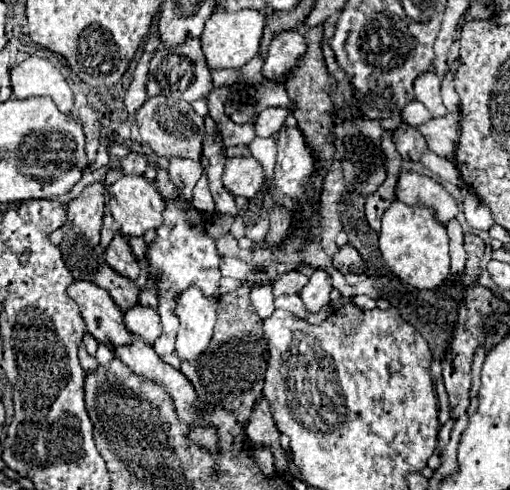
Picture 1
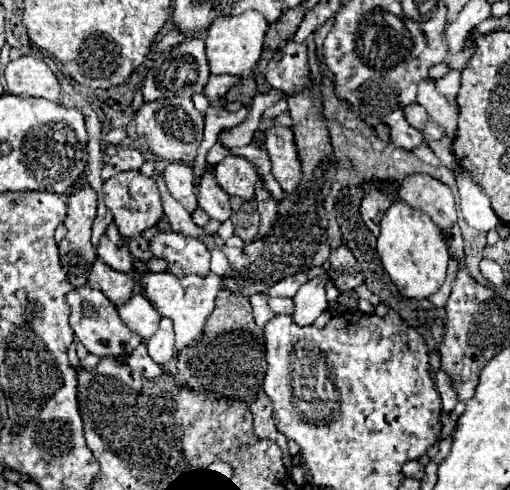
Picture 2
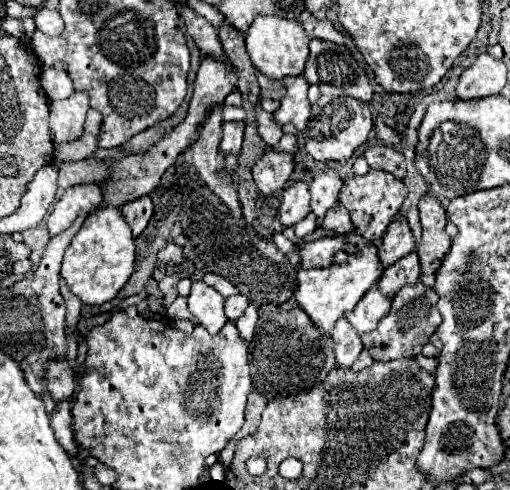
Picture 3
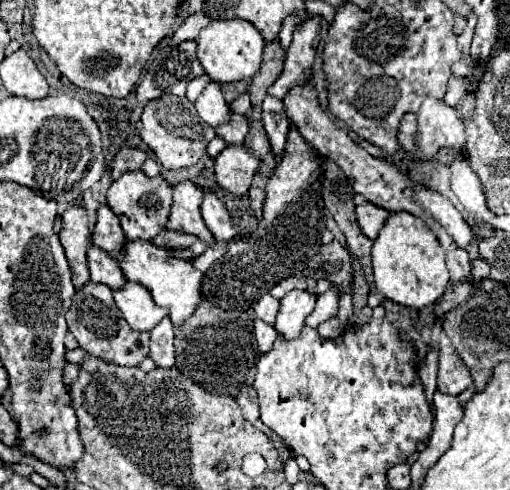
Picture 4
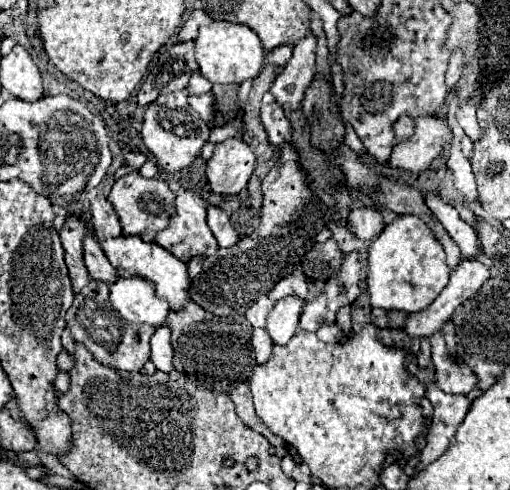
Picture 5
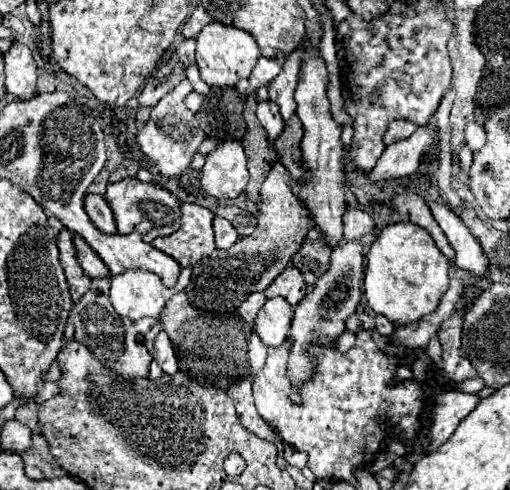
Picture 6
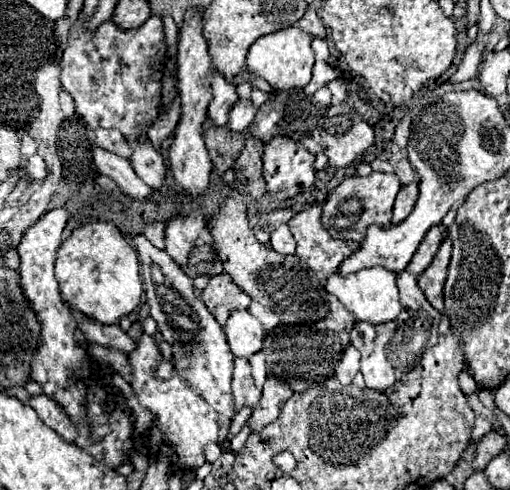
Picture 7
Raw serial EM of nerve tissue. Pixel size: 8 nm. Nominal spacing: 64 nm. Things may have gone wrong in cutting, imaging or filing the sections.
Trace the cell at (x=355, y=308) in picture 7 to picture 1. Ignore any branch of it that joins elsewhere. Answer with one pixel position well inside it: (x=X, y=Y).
(x=145, y=322)

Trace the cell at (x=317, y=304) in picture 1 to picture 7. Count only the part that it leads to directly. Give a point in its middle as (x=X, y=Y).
(x=244, y=335)

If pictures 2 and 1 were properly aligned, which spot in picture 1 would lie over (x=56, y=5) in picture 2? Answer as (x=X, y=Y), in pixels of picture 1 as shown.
(x=59, y=5)

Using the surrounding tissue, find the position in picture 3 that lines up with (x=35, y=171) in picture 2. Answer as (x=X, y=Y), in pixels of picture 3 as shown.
(x=477, y=173)

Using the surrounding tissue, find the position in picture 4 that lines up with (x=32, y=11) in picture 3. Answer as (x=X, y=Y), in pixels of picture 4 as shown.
(x=477, y=11)

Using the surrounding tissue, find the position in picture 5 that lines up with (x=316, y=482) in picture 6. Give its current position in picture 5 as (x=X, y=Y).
(x=316, y=481)

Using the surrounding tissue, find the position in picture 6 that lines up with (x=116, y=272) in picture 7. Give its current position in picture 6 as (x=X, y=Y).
(x=389, y=276)

